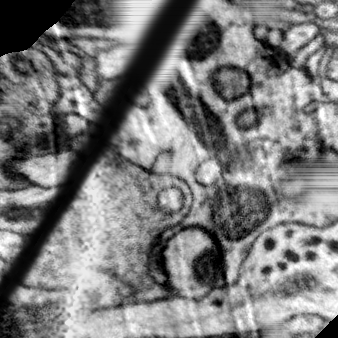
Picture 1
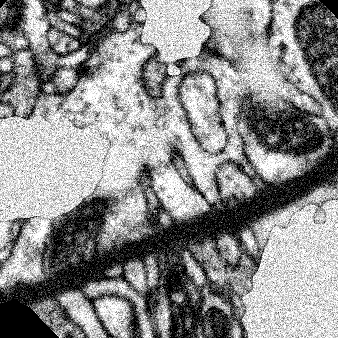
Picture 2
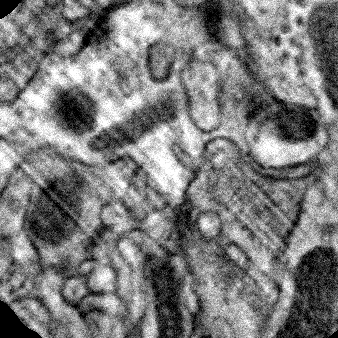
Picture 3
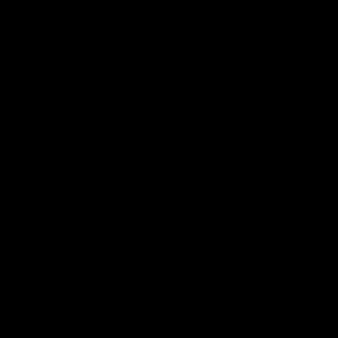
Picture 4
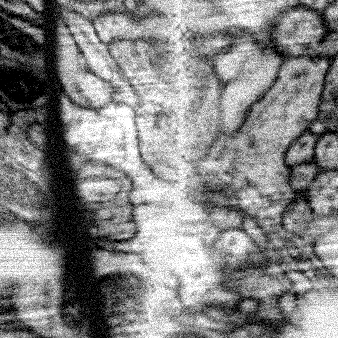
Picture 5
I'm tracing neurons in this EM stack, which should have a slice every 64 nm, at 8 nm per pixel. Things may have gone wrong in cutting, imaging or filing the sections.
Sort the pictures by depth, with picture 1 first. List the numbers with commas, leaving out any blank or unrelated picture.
1, 3, 2, 5

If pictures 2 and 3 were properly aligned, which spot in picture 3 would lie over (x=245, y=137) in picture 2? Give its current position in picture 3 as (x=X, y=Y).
(x=241, y=120)

